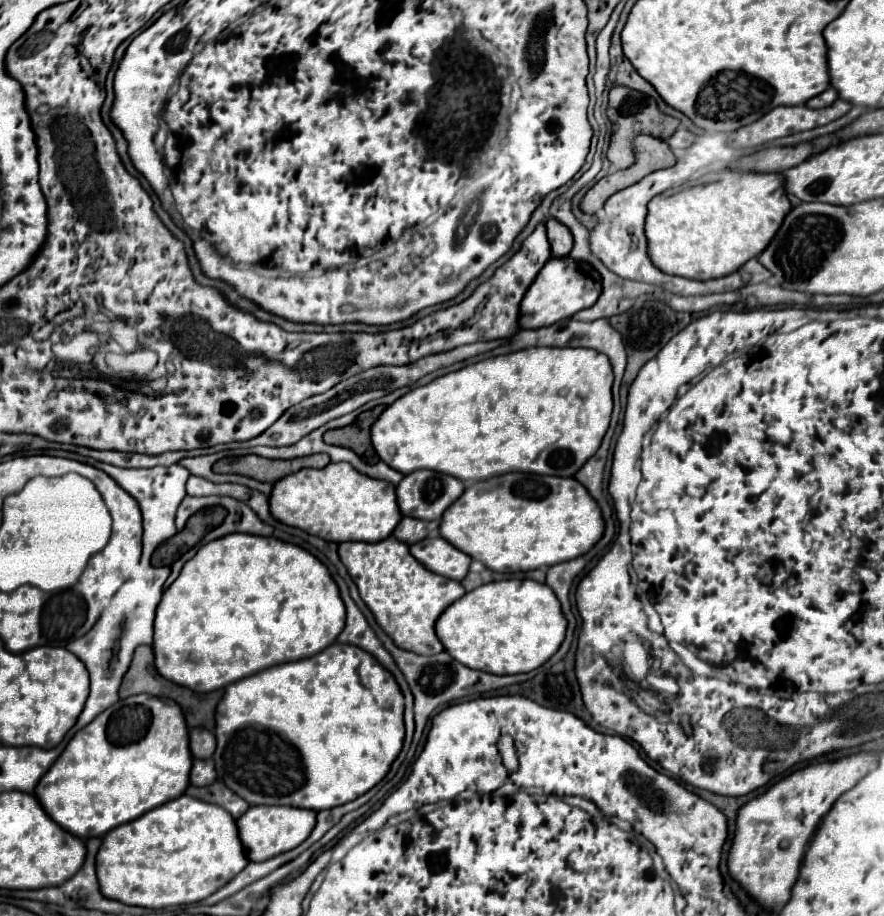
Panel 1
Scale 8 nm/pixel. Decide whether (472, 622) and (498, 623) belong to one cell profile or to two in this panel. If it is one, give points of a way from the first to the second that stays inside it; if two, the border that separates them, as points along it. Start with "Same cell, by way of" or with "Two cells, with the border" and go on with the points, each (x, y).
Same cell, by way of (485, 624)

